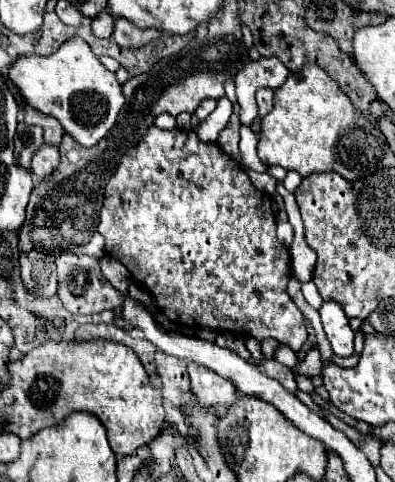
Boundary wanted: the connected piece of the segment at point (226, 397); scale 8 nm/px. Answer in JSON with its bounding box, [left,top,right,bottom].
[187,361,235,407]

